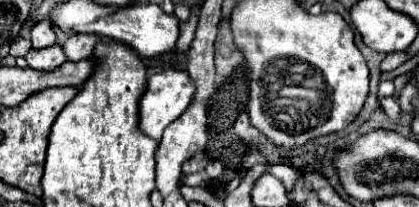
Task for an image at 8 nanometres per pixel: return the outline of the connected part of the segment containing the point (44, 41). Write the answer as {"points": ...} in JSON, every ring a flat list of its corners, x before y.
{"points":[[48,18,40,20,32,32,30,32,30,40,32,40,32,46,34,48,48,48,48,46,54,46,56,44,56,34,54,34,54,24,48,22]]}

